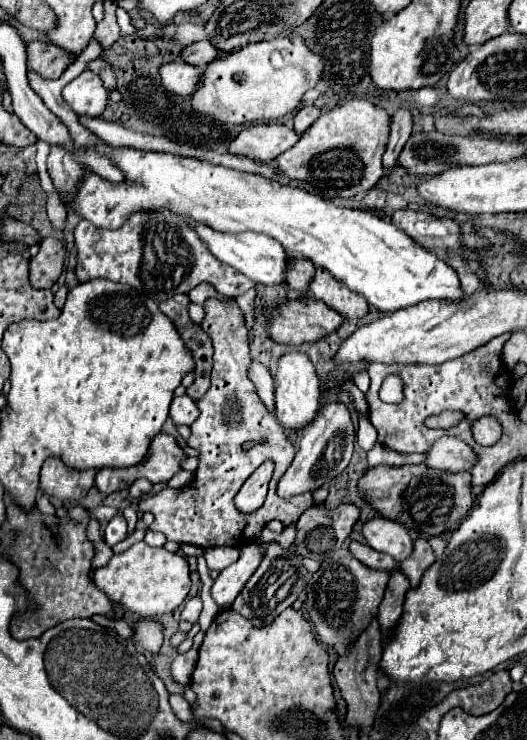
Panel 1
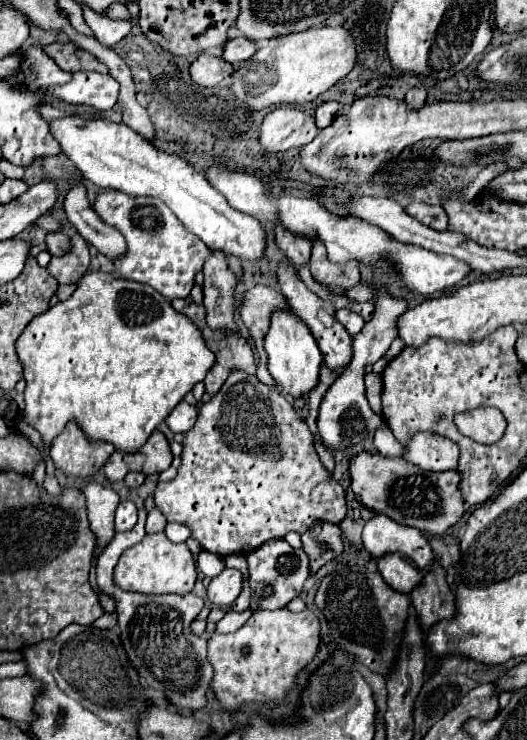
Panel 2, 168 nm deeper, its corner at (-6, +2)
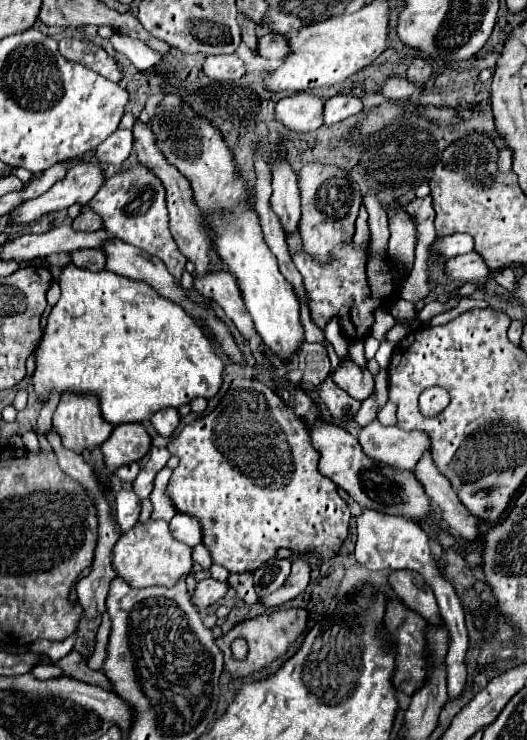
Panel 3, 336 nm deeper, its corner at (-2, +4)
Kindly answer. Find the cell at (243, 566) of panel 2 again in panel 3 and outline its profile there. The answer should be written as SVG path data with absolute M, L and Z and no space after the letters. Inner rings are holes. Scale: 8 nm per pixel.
M230 573L228 583L234 585L238 597L240 597L246 605L258 603L258 595L256 595L256 591L254 591L254 583L252 583L252 575L250 575L250 573Z

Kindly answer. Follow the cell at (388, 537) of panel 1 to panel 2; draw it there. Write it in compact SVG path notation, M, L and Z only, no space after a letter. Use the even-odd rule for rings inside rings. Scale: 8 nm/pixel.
M374 515L362 531L364 547L370 551L372 559L380 557L384 553L404 553L412 563L418 565L418 569L426 571L430 567L434 553L426 541L426 537L406 525L398 525L386 515Z

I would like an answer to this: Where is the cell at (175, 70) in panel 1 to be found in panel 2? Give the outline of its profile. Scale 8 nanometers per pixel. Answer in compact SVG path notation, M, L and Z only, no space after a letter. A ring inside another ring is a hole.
M200 55L192 65L190 65L190 79L196 85L202 87L214 87L218 85L224 77L232 73L232 65L226 63L220 57L210 57L210 55Z

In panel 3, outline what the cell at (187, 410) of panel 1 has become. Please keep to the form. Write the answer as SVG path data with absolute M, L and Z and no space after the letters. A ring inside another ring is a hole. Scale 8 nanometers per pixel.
M162 409L162 411L154 413L150 421L152 421L152 425L154 425L158 435L172 437L176 427L178 427L178 423L180 423L180 415L178 415L176 409Z

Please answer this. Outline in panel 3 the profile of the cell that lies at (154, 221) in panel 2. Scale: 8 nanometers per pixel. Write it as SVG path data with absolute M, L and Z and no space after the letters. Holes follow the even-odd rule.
M136 163L128 169L120 169L116 175L108 177L100 191L90 199L88 203L104 221L104 227L114 233L120 241L130 243L138 249L144 249L150 255L156 255L164 261L168 271L180 279L186 257L178 251L172 233L168 229L168 213L166 213L166 201L164 201L164 185L146 169L144 165Z

